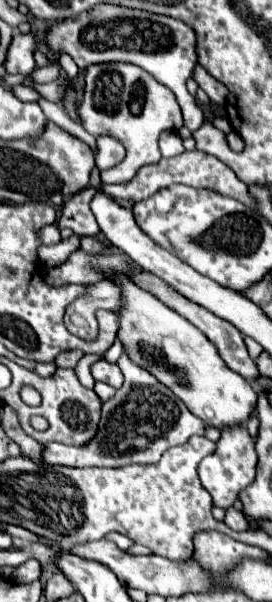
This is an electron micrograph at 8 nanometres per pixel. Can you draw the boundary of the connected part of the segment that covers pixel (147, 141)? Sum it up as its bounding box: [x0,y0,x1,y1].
[80,62,182,184]

